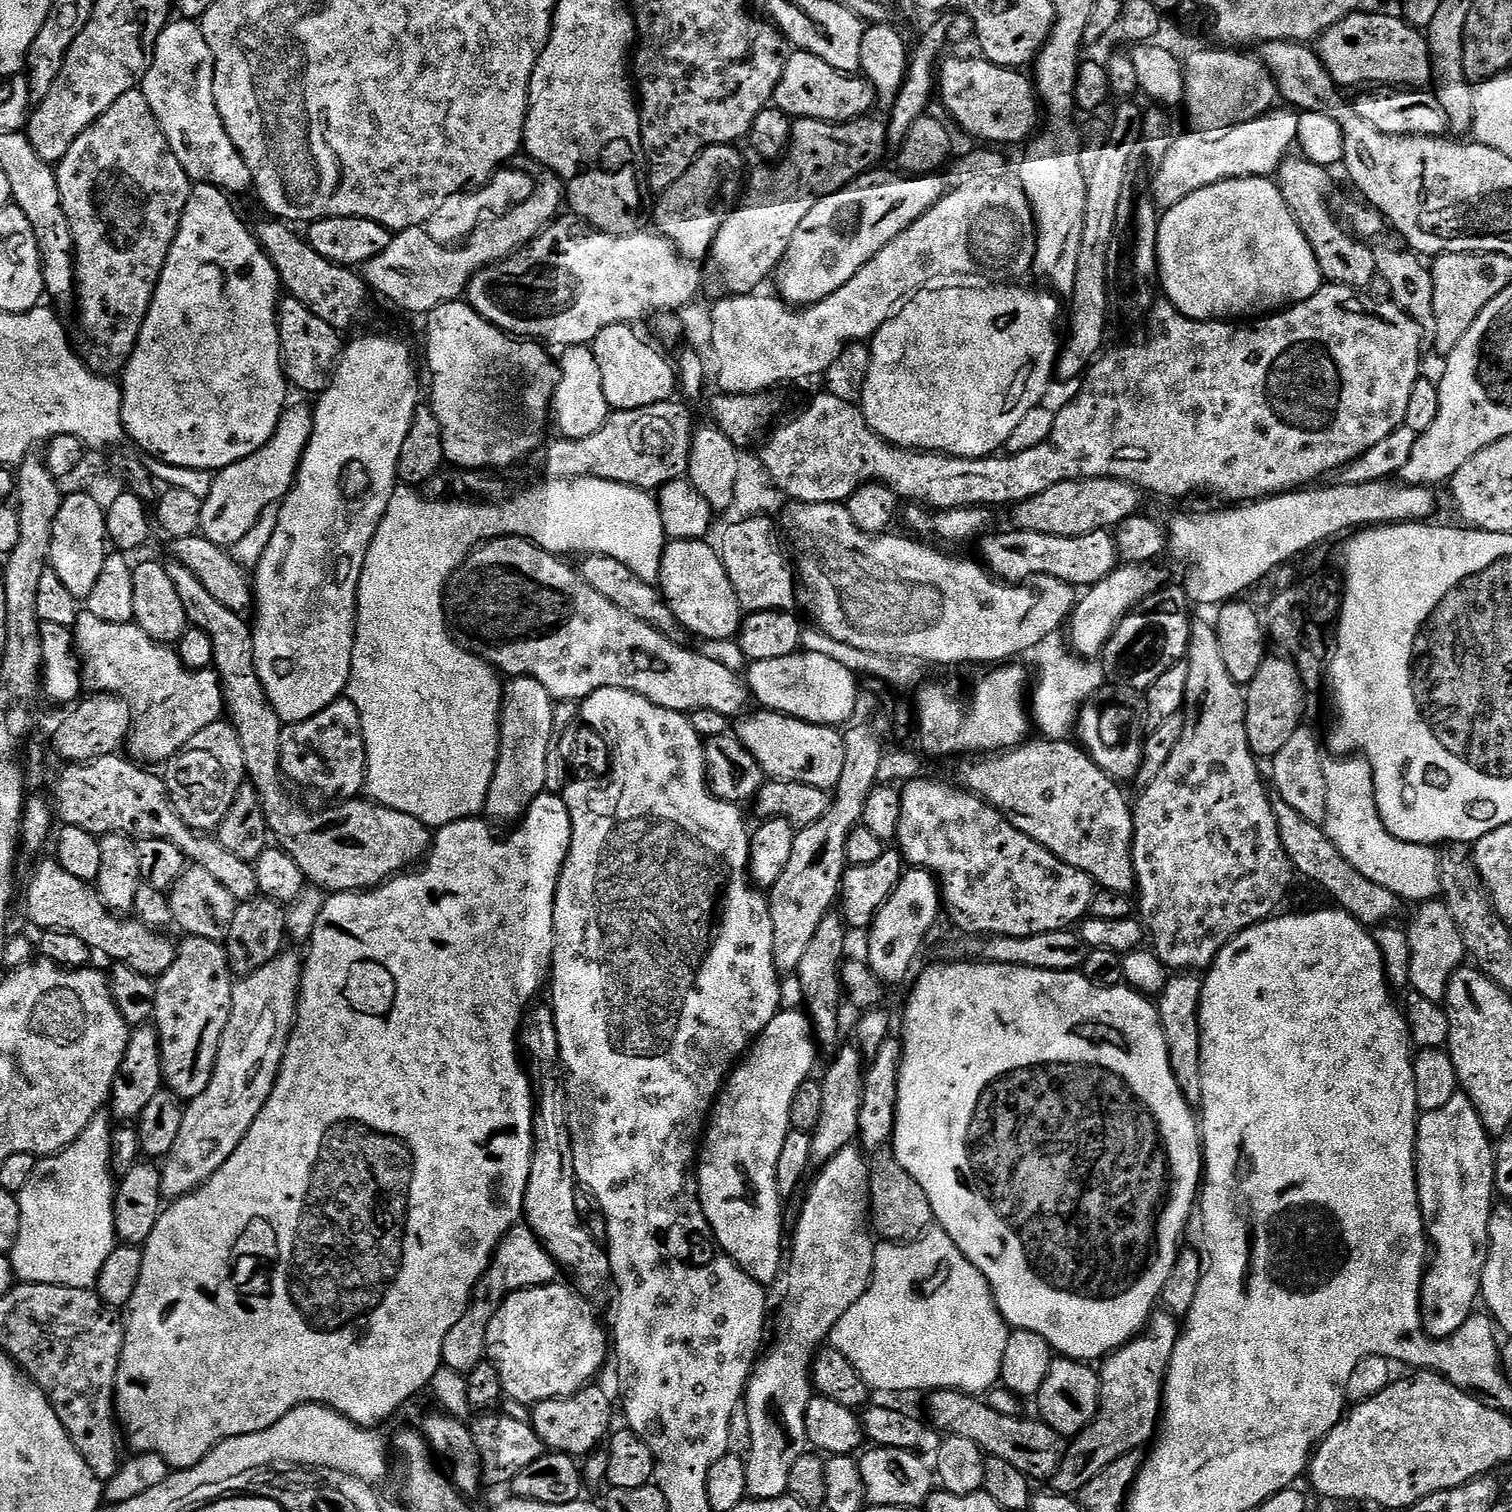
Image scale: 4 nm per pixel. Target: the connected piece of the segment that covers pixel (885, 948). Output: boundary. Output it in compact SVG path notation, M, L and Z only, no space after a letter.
M909 867L901 876L898 886L894 886L890 898L886 898L882 910L878 910L872 927L866 932L866 963L881 984L900 984L907 978L920 947L925 947L930 930L937 927L939 920L936 919L939 916L942 916L942 901L936 877L925 868Z

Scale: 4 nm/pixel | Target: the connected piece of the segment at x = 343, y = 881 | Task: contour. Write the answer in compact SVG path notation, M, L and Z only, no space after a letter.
M172 562L167 565L170 582L174 582L174 590L178 590L178 599L182 601L188 615L189 625L200 628L210 634L210 646L214 648L212 668L220 678L220 689L224 695L224 711L227 723L234 726L238 734L238 742L242 742L242 758L247 779L260 796L261 810L265 814L269 833L274 837L275 843L294 862L298 862L298 870L302 870L305 881L325 893L337 892L363 892L379 888L386 880L405 871L409 866L416 866L427 857L432 843L433 833L427 824L410 814L402 814L398 810L390 810L381 804L374 804L367 798L357 798L333 803L324 806L321 812L311 812L303 808L294 797L288 793L289 785L280 770L280 730L281 722L274 706L266 698L266 690L258 678L256 659L254 658L253 625L244 621L245 617L222 606L202 582L186 566Z

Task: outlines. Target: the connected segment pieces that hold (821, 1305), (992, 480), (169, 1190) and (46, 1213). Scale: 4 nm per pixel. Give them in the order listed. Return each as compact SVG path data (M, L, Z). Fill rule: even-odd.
M854 1146L838 1152L830 1162L821 1165L813 1180L800 1216L796 1222L794 1236L790 1238L786 1268L786 1294L778 1316L776 1341L772 1349L759 1357L748 1378L748 1387L742 1397L742 1412L748 1415L748 1456L746 1455L746 1486L753 1500L773 1500L788 1492L790 1472L797 1459L805 1455L808 1442L804 1415L814 1397L812 1386L812 1362L817 1352L829 1339L834 1326L843 1314L858 1302L872 1280L875 1241L870 1233L869 1163L863 1153Z
M1328 282L1301 304L1293 304L1255 322L1240 323L1191 320L1189 316L1182 315L1167 298L1157 299L1152 305L1152 311L1146 317L1148 340L1142 341L1141 344L1128 344L1125 348L1116 348L1113 352L1105 351L1083 377L1079 385L1080 393L1064 409L1056 412L1054 430L1050 430L1050 438L1046 438L1042 446L1022 450L1022 454L1013 456L993 454L975 460L965 456L947 456L944 452L921 452L914 448L899 448L897 444L883 440L869 426L863 411L855 403L821 394L814 397L793 420L786 421L776 433L773 431L763 441L764 449L761 450L760 456L758 455L758 463L764 468L777 493L784 495L785 492L789 496L787 499L797 504L844 504L864 484L884 484L901 501L908 500L904 502L911 502L913 505L937 512L955 508L993 506L992 504L1015 506L1026 498L1034 498L1034 494L1042 494L1042 490L1050 490L1050 486L1058 486L1058 482L1103 476L1125 480L1127 484L1134 484L1145 493L1153 492L1156 496L1192 496L1195 492L1212 491L1216 496L1225 496L1230 500L1228 502L1255 502L1265 496L1276 496L1279 492L1299 490L1305 486L1315 485L1319 481L1316 479L1326 475L1327 472L1339 473L1348 464L1354 463L1356 459L1366 454L1372 446L1378 445L1378 442L1382 442L1384 438L1388 438L1390 434L1394 434L1404 426L1406 410L1410 407L1410 390L1414 390L1416 381L1421 379L1421 327L1395 303L1379 304L1378 301L1364 295L1368 294L1347 288L1345 284Z
M284 950L280 955L274 957L261 969L254 970L250 975L235 981L232 990L232 1009L230 1010L230 1018L226 1022L226 1030L222 1034L222 1042L218 1046L218 1058L214 1066L214 1074L210 1078L210 1086L206 1086L206 1090L202 1090L202 1094L198 1094L198 1098L187 1101L184 1117L182 1118L182 1127L178 1129L178 1138L174 1141L174 1146L170 1149L170 1154L164 1157L159 1165L160 1181L162 1182L162 1190L165 1197L175 1198L185 1196L194 1191L195 1188L201 1188L208 1179L212 1177L216 1171L222 1166L222 1162L226 1162L226 1158L230 1158L230 1154L234 1154L234 1150L238 1150L238 1142L242 1142L242 1138L246 1134L246 1130L250 1130L250 1126L254 1126L254 1118L258 1118L258 1114L262 1110L262 1106L266 1106L266 1098L270 1098L270 1094L274 1090L274 1082L280 1073L280 1064L288 1050L288 1037L292 1035L292 1026L296 1023L296 1013L298 1011L298 997L300 994L300 981L302 979L302 960L298 955Z
M101 1114L96 1116L90 1122L90 1126L86 1126L86 1130L82 1130L82 1134L78 1134L78 1138L74 1143L69 1144L67 1148L62 1149L51 1156L43 1157L37 1163L36 1169L30 1174L29 1181L18 1193L20 1201L20 1229L18 1230L18 1242L12 1247L10 1253L10 1261L12 1271L15 1273L17 1281L26 1284L61 1284L62 1286L70 1286L71 1288L91 1288L95 1289L96 1279L102 1270L102 1266L106 1262L106 1258L112 1253L113 1248L117 1247L116 1231L114 1230L114 1198L116 1197L116 1184L112 1175L112 1167L110 1166L110 1146L112 1145L113 1125L108 1124L109 1117Z

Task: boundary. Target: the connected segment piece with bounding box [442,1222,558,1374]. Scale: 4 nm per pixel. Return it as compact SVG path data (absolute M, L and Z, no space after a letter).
M517 1223L510 1229L497 1246L491 1264L484 1271L484 1276L472 1294L472 1301L468 1303L466 1314L458 1318L458 1326L446 1334L446 1342L442 1346L442 1364L445 1368L452 1368L461 1374L475 1370L486 1360L484 1347L486 1346L486 1330L490 1326L490 1318L502 1306L502 1302L512 1292L523 1288L537 1288L543 1284L553 1283L557 1279L558 1265L548 1251L542 1247L540 1240L532 1233L527 1223Z

